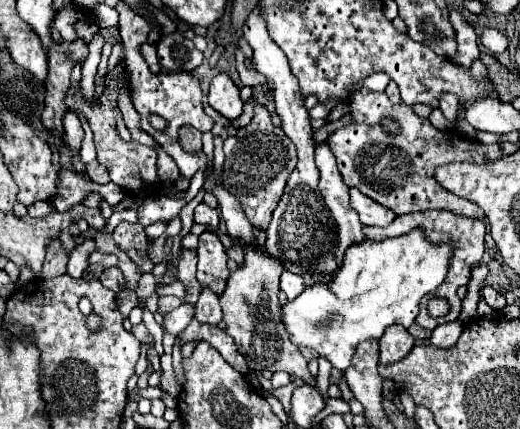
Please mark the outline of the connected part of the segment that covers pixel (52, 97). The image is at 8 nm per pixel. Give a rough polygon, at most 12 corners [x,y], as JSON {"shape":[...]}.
{"shape":[[84,39],[48,47],[46,129],[62,137],[70,73],[84,61]]}

